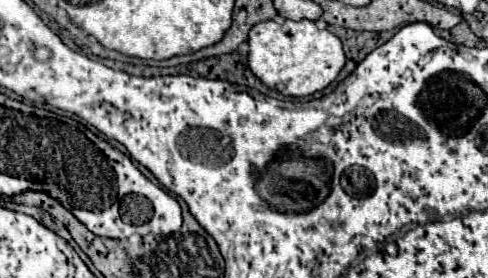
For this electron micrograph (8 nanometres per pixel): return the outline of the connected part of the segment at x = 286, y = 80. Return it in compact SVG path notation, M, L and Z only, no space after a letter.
M275 17L253 25L249 31L249 67L271 89L287 97L307 97L331 85L345 65L341 41L327 29L317 29L309 19L291 21Z

